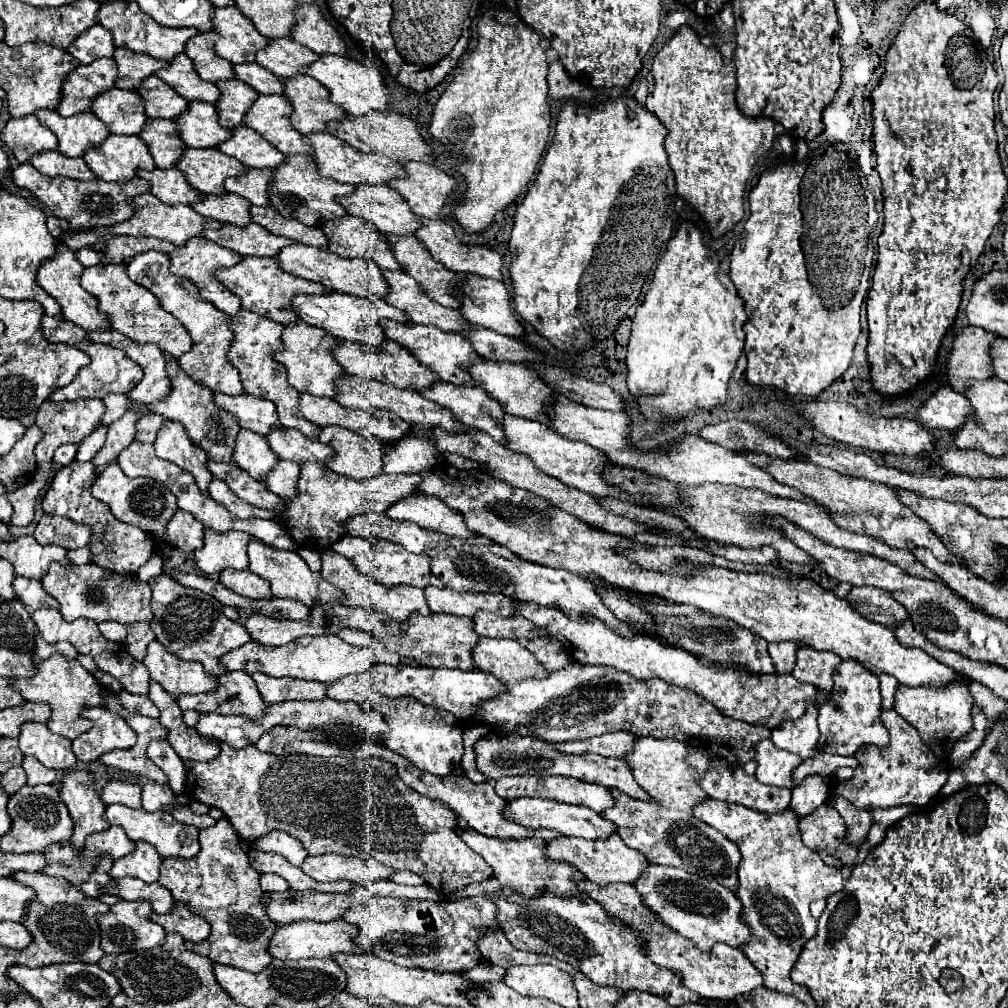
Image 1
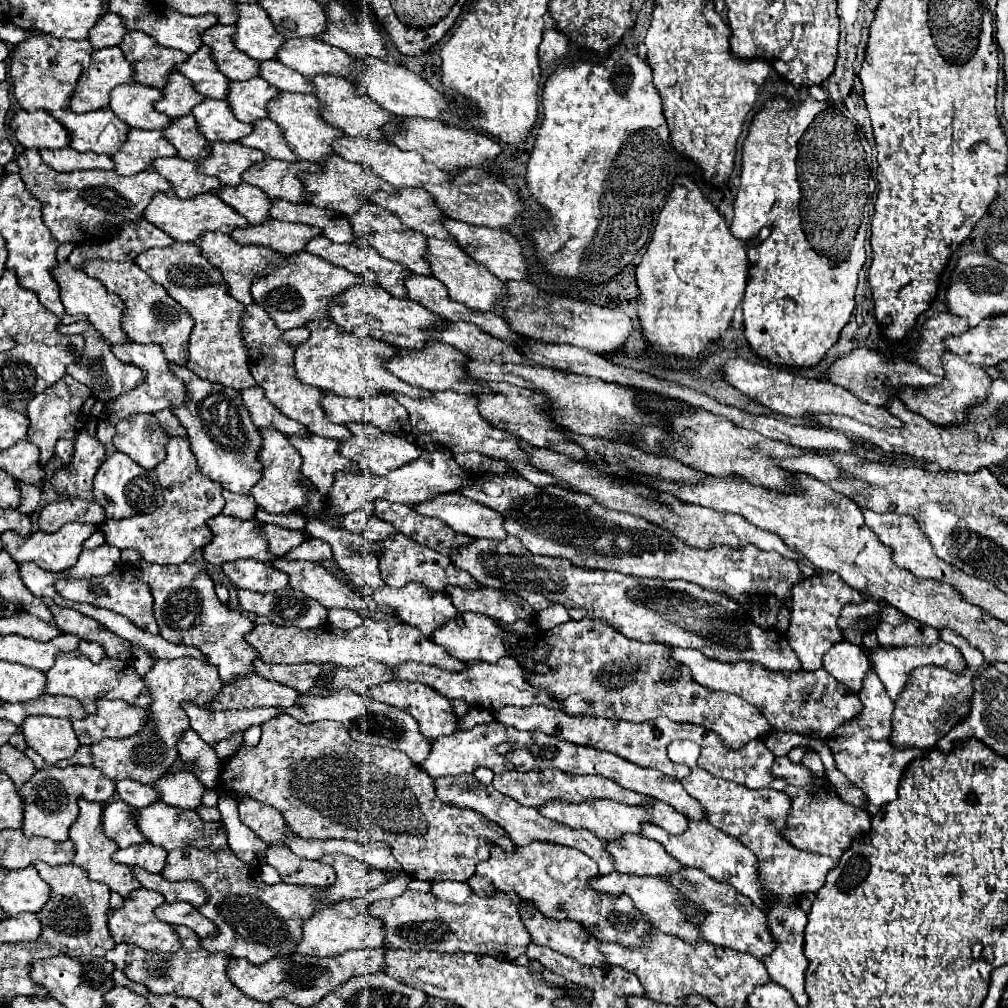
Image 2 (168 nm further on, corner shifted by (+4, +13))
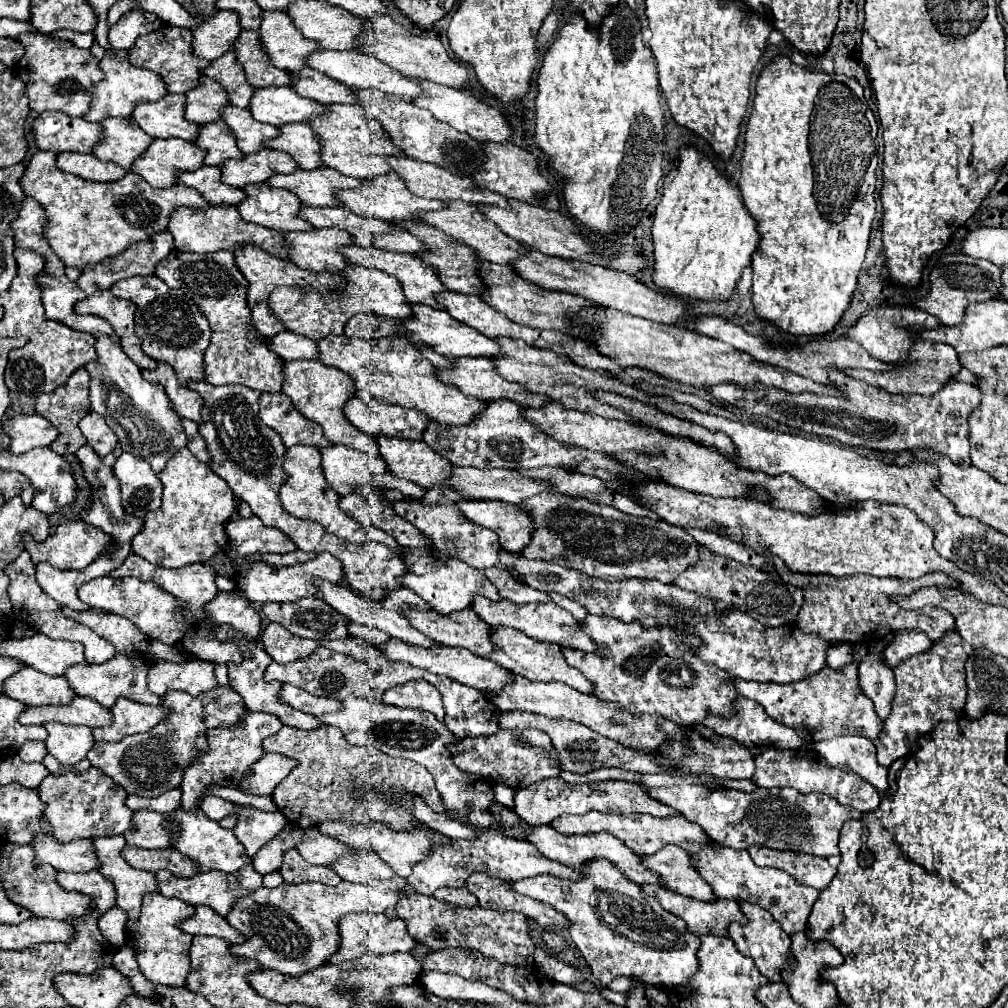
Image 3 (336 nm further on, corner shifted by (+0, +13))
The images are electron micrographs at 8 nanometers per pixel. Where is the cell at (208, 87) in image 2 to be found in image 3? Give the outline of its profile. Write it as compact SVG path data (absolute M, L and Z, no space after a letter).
M226 52L224 56L216 58L210 62L208 68L204 68L204 76L216 80L226 92L228 92L228 102L240 108L248 108L254 86L250 86L244 78L244 72L240 64L236 62L234 52Z

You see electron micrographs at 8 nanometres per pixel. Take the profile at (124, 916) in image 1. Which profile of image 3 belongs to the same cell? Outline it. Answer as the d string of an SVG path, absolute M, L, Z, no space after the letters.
M146 894L142 902L142 914L136 920L126 924L126 944L134 948L140 972L154 984L166 986L184 986L186 974L190 970L190 944L192 936L178 928L178 922L192 916L194 906L178 900L178 898L164 898L162 894Z

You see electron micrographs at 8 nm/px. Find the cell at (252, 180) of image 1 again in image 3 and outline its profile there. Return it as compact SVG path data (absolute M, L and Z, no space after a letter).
M320 166L316 170L294 170L290 174L274 174L268 178L270 186L294 192L304 206L340 206L334 192L356 188L364 180L356 180L336 172L334 168Z

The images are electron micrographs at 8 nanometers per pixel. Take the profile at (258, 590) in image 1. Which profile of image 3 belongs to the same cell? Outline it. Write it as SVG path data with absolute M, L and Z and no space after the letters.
M328 552L318 554L316 558L304 562L304 564L294 564L288 568L276 568L272 564L266 562L254 562L248 568L240 568L236 570L236 584L238 588L248 596L248 600L256 602L256 604L264 604L264 602L294 602L298 598L304 596L314 596L318 592L318 588L312 584L312 578L320 576L328 582L338 582L342 578L342 564L338 558L334 558Z

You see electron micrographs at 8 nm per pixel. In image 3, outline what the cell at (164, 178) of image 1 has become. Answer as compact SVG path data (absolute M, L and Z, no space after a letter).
M200 166L194 172L178 172L178 182L184 182L190 188L196 188L208 204L232 204L238 206L246 196L240 188L226 186L220 180L218 166Z

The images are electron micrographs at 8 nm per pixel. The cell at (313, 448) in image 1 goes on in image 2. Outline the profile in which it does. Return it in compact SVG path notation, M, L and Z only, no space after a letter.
M290 436L290 444L302 454L304 464L302 464L302 474L312 480L316 490L320 492L322 498L328 496L334 474L336 472L356 472L356 464L352 464L348 458L344 458L338 452L340 442L330 440L330 438L320 438L320 436L308 436L308 438L298 438Z

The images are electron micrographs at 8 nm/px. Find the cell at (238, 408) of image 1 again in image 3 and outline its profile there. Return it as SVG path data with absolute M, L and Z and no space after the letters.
M262 394L258 404L260 420L280 434L284 446L330 446L330 442L322 434L322 428L296 412L292 402L284 394Z

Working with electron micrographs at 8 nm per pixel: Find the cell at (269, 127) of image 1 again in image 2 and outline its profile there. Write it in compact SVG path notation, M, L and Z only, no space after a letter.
M280 92L280 96L270 102L268 112L270 112L270 118L282 126L286 142L292 146L294 154L300 160L324 164L326 156L330 156L334 152L332 142L336 138L344 136L344 132L340 132L340 128L332 128L332 124L324 124L324 120L320 120L320 104L316 104L316 96L312 96L312 94Z

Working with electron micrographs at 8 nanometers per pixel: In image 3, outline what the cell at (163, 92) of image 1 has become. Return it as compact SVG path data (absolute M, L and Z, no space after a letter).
M200 76L200 84L186 92L184 116L194 124L208 124L220 120L220 104L228 102L224 88L208 76Z

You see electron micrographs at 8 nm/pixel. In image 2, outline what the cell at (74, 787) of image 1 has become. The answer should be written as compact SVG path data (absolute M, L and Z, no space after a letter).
M80 800L80 816L70 828L70 840L76 846L74 864L80 866L80 868L86 868L90 880L108 884L110 890L118 892L122 898L128 898L132 890L140 888L140 882L134 880L130 866L112 862L112 852L118 850L118 844L114 840L106 838L104 832L102 832L102 806L100 804L94 804L94 802L88 802L88 800Z

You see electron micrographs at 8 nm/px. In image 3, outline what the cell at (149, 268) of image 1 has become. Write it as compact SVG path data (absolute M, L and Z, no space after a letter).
M172 250L168 258L156 264L154 274L170 288L186 288L188 296L196 302L200 312L210 322L210 346L204 352L204 380L210 384L244 384L258 392L280 392L282 386L282 360L270 352L252 320L246 304L246 278L234 266L232 250L194 254Z

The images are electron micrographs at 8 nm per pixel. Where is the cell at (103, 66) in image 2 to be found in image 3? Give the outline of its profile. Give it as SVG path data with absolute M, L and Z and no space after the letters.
M106 52L106 56L98 62L98 66L106 74L106 78L96 82L92 88L92 104L90 104L88 114L84 116L84 120L88 120L88 122L100 122L110 116L130 118L136 102L158 100L160 96L166 94L166 88L164 88L164 82L160 80L160 76L156 76L154 72L144 70L144 68L134 68L128 60L118 58L114 52Z

